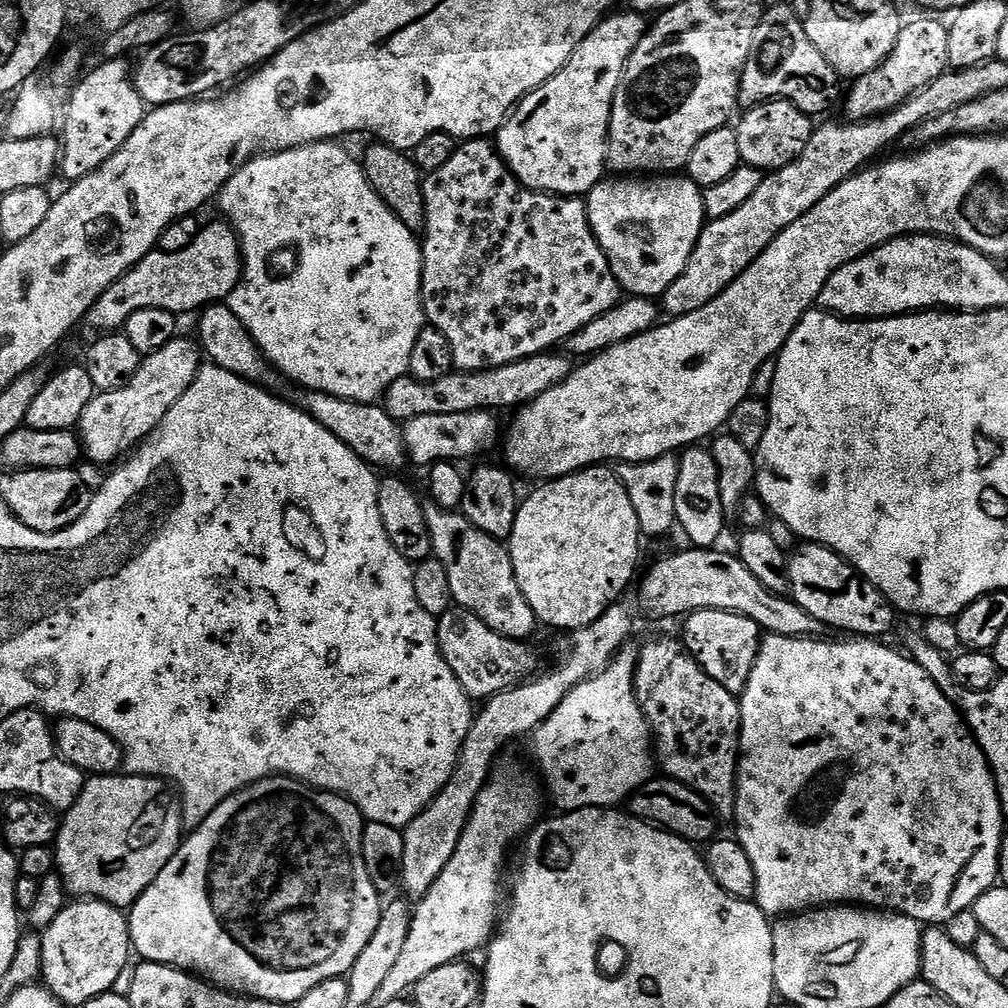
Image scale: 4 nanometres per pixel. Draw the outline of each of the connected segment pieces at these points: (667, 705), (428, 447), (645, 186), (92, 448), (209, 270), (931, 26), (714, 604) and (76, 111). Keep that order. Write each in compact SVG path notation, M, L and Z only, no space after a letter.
M664 636L639 649L636 658L634 690L654 741L654 756L664 767L665 777L690 786L712 803L721 817L731 817L736 810L736 767L740 765L740 701L737 693L718 686L710 674L698 666L696 659L679 639Z
M490 412L425 414L422 418L410 418L403 425L405 457L424 470L441 462L461 462L460 460L468 460L471 456L480 456L483 452L490 451L495 444L497 447L501 432L496 425L496 418Z
M652 174L647 178L605 178L588 191L588 221L596 241L610 262L610 270L625 293L663 297L665 290L686 270L706 217L700 185L680 174Z
M177 338L166 342L162 350L141 359L138 374L134 374L134 378L126 386L122 386L122 390L101 392L92 399L92 404L86 406L78 425L82 452L87 459L89 456L96 464L115 465L159 429L166 414L180 401L182 394L186 394L186 390L200 373L202 353L189 340Z
M205 223L198 238L194 238L186 250L154 250L142 258L142 262L134 265L124 277L114 282L114 286L105 290L98 302L94 302L86 317L87 323L92 323L97 333L112 334L123 329L126 318L130 318L134 310L153 308L177 314L195 313L209 304L227 301L242 275L242 249L231 224L219 223Z
M924 14L921 20L912 20L901 27L898 34L898 42L894 42L894 50L885 58L877 68L870 70L870 74L862 74L851 81L852 89L843 97L844 112L849 121L867 122L876 116L885 116L890 110L894 110L898 105L905 104L915 92L921 92L934 78L938 78L944 72L949 71L948 51L946 42L948 41L948 25L943 19L933 18Z
M685 547L685 552L676 552L665 560L660 560L644 576L644 585L640 588L640 604L652 616L680 616L687 617L689 612L698 610L722 610L723 612L737 612L754 622L770 636L810 636L820 638L825 635L826 625L818 618L806 614L802 606L784 594L777 594L766 590L750 570L740 561L739 556L731 551L720 552L716 548Z
M124 58L105 59L103 63L75 85L77 88L73 90L68 105L64 110L62 108L64 136L62 135L58 172L68 182L81 180L90 173L97 172L128 141L130 134L138 130L146 115L146 105L136 89L130 64L128 68L129 61Z

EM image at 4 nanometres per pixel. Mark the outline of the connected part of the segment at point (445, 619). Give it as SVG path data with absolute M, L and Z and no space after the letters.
M459 606L449 608L446 614L437 619L436 637L446 666L454 670L454 678L458 678L466 694L476 702L483 702L489 696L505 692L507 688L515 688L517 684L535 677L541 667L531 643L511 640L490 630L486 622Z

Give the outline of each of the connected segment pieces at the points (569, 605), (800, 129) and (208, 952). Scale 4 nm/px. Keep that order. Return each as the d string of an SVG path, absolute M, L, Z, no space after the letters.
M604 466L583 468L581 472L541 483L537 492L523 497L514 518L514 530L506 541L506 547L512 555L518 586L541 625L567 630L590 626L621 599L620 595L627 590L636 572L642 540L638 515L615 471L607 472L606 469Z
M770 100L766 104L757 104L743 115L740 124L735 125L738 154L743 163L765 174L790 166L790 162L806 150L806 142L810 142L814 131L813 117L795 108L790 100Z
M277 774L269 776L267 780L259 780L256 784L249 784L247 788L226 798L226 802L218 805L198 827L185 835L174 858L166 862L162 874L154 878L154 882L132 905L128 916L128 929L132 935L135 955L140 955L141 961L150 964L165 964L193 973L208 983L215 984L217 988L241 996L251 996L254 1000L273 1000L282 1006L295 1005L296 1001L310 994L310 990L314 990L314 986L322 982L347 977L354 962L358 962L358 954L366 950L366 942L374 938L374 930L378 930L382 911L382 897L376 891L366 870L366 862L362 858L365 823L359 808L347 796L313 788L295 778Z

